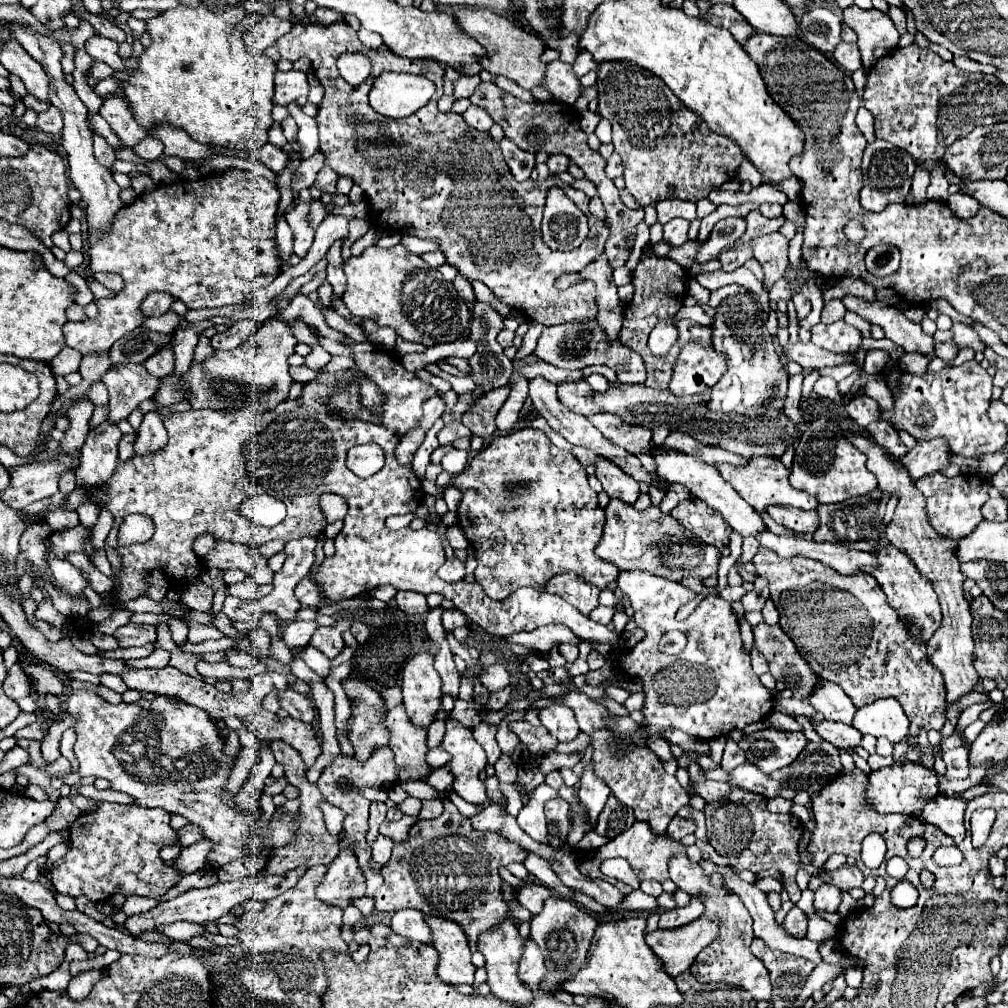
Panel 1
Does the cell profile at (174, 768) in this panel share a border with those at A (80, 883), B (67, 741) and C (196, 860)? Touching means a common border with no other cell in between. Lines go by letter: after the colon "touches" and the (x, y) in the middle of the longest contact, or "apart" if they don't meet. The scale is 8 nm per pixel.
A: touches (141, 805)
B: touches (74, 750)
C: touches (210, 845)

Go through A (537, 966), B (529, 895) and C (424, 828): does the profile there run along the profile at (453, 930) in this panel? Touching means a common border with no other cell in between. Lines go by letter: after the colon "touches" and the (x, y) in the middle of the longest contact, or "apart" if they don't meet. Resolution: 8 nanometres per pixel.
A: apart
B: apart
C: touches (458, 924)

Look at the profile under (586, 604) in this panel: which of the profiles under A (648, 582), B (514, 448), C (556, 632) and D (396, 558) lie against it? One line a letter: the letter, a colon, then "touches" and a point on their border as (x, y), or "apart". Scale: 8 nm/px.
A: apart
B: touches (573, 573)
C: apart
D: touches (567, 601)

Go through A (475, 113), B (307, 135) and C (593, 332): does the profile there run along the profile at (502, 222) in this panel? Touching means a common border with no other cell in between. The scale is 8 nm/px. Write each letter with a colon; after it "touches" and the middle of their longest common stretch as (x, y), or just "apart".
A: touches (471, 126)
B: touches (318, 133)
C: touches (557, 324)

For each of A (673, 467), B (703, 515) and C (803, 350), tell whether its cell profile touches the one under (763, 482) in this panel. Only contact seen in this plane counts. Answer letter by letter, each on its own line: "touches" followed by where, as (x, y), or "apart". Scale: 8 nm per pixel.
A: touches (736, 491)
B: apart
C: apart

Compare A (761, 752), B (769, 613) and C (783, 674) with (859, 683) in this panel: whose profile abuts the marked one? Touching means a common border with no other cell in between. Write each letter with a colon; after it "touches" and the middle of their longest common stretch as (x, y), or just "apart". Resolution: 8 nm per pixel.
A: apart
B: touches (777, 609)
C: touches (799, 651)

